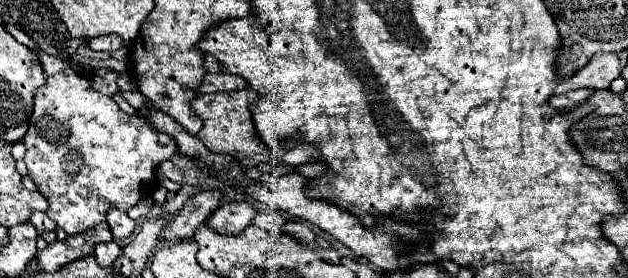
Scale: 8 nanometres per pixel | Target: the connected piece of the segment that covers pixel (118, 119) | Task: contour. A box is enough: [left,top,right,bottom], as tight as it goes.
[24,68,178,236]

